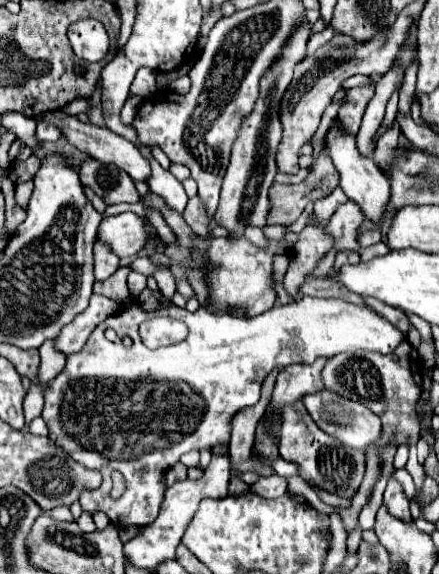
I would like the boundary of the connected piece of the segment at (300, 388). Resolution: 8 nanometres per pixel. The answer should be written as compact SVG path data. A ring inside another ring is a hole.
M316 358L312 364L290 364L286 366L276 380L272 402L276 406L282 406L286 402L302 400L304 394L314 394L316 390L324 388L322 382L322 368L326 364L326 358Z

